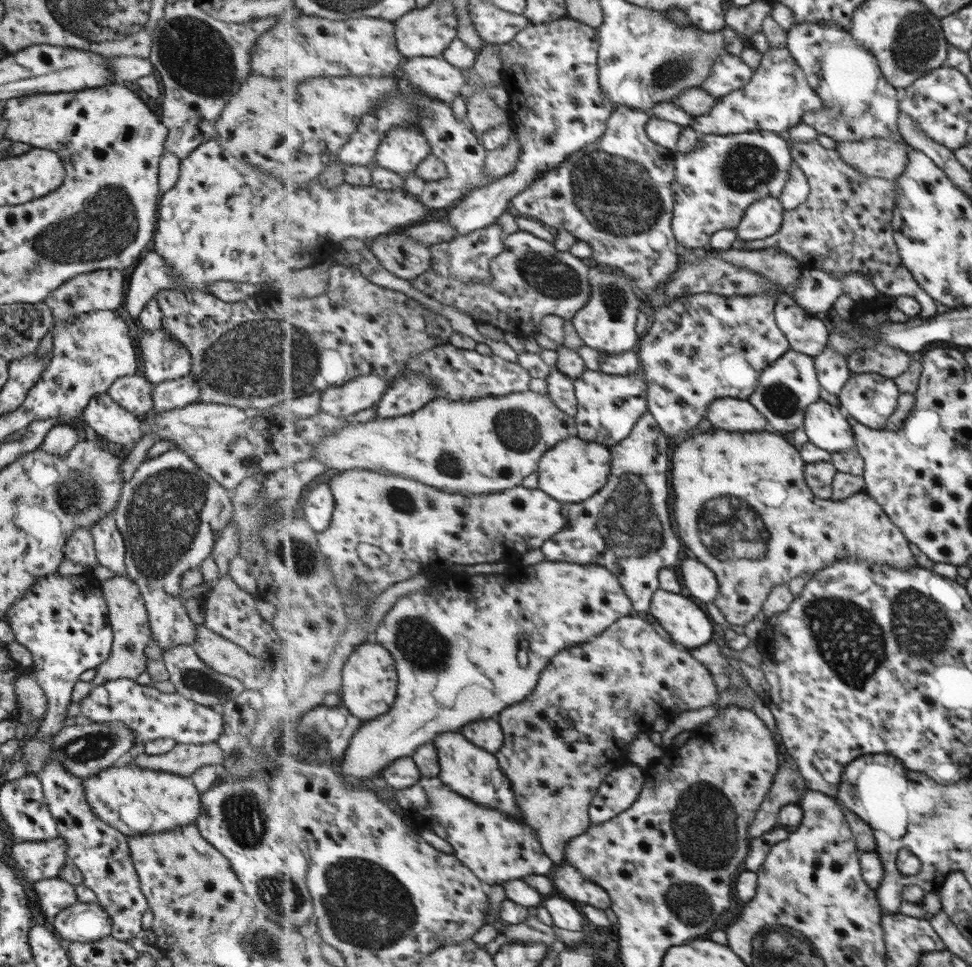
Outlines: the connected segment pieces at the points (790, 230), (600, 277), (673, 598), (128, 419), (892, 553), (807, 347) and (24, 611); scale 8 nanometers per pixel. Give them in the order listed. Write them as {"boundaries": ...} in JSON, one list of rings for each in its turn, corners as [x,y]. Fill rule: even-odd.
{"boundaries":[[[[816,139],[809,142],[791,142],[792,154],[799,171],[807,175],[811,184],[810,195],[805,204],[786,210],[782,228],[773,236],[756,241],[737,240],[736,248],[743,250],[765,250],[778,248],[804,262],[809,269],[824,270],[843,278],[847,273],[863,273],[873,281],[884,295],[892,297],[913,297],[921,303],[919,317],[927,319],[939,312],[934,298],[919,284],[913,271],[904,264],[902,254],[894,237],[894,214],[897,208],[898,183],[887,178],[869,177],[851,166],[839,151],[825,149]]],[[[598,267],[592,270],[590,301],[573,318],[573,324],[584,345],[608,354],[623,354],[640,345],[641,335],[637,334],[637,312],[645,298],[629,274],[619,268]]],[[[659,589],[651,600],[649,615],[677,644],[697,649],[713,638],[714,621],[690,596]]],[[[106,393],[95,394],[82,410],[82,420],[109,442],[133,445],[142,437],[141,419],[121,409]]],[[[715,430],[711,434],[693,434],[690,438],[683,440],[675,449],[674,466],[672,467],[672,486],[675,490],[675,506],[673,508],[679,536],[683,539],[683,544],[691,550],[697,559],[706,563],[708,567],[711,567],[711,570],[715,571],[720,584],[720,593],[714,603],[731,625],[745,626],[755,616],[761,614],[761,608],[763,608],[769,592],[773,590],[773,586],[787,584],[789,580],[797,578],[805,572],[813,578],[820,570],[834,564],[835,561],[855,559],[902,569],[913,569],[914,566],[917,566],[917,560],[915,560],[915,556],[911,554],[911,548],[909,548],[910,539],[906,537],[906,534],[899,526],[892,522],[891,517],[886,513],[886,510],[883,510],[883,507],[875,498],[865,491],[858,492],[845,500],[832,500],[830,497],[815,495],[806,481],[806,463],[803,459],[800,450],[793,446],[789,436],[781,438],[781,436],[777,436],[773,432],[767,432],[767,430],[765,432],[749,432],[749,434],[725,432],[725,430]],[[735,502],[747,502],[747,506],[751,506],[751,510],[757,510],[761,516],[748,511],[743,518],[735,518],[735,516],[731,518],[735,514]]],[[[782,293],[778,297],[776,318],[791,348],[801,354],[816,357],[830,341],[827,324],[808,313],[791,294]]],[[[85,570],[85,572],[79,575],[61,575],[57,572],[53,574],[48,574],[47,576],[43,576],[38,578],[31,586],[29,590],[25,591],[25,594],[22,594],[21,598],[18,598],[17,601],[9,609],[6,611],[6,616],[4,616],[3,621],[6,622],[7,626],[11,627],[12,633],[14,634],[15,642],[22,644],[31,654],[32,656],[32,664],[36,668],[34,670],[35,682],[38,683],[39,688],[43,691],[45,695],[45,700],[47,700],[45,715],[40,719],[39,724],[34,727],[32,732],[36,734],[36,736],[42,736],[42,738],[51,738],[54,734],[57,734],[63,727],[63,719],[65,718],[65,710],[67,710],[67,706],[69,706],[70,701],[73,697],[73,688],[75,681],[79,680],[79,675],[82,672],[85,672],[89,669],[94,669],[97,665],[101,664],[110,653],[110,646],[112,643],[112,632],[111,627],[109,626],[109,621],[107,618],[107,606],[105,605],[105,600],[102,597],[100,591],[100,581],[93,577],[91,570]]]]}

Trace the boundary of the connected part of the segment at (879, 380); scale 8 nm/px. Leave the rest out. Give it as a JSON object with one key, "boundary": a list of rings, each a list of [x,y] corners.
{"boundary":[[[854,373],[838,398],[840,399],[840,408],[847,410],[847,414],[851,417],[869,428],[883,430],[888,425],[891,416],[898,410],[898,399],[902,394],[898,383],[892,378],[876,373]]]}

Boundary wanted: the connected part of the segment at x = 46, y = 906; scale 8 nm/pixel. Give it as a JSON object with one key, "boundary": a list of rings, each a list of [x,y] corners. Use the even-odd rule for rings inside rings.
{"boundary":[[[57,877],[35,881],[32,887],[37,896],[37,906],[47,921],[77,901],[73,885]]]}

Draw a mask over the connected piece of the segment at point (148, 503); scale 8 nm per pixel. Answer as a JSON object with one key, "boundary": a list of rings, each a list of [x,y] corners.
{"boundary":[[[177,448],[166,450],[157,458],[144,459],[131,478],[122,484],[112,517],[125,548],[123,560],[126,567],[123,575],[137,585],[144,601],[150,637],[162,651],[178,644],[191,645],[194,641],[195,625],[176,598],[180,592],[180,580],[185,571],[199,566],[211,554],[220,530],[231,522],[230,499],[229,490],[202,472],[183,450]]]}

